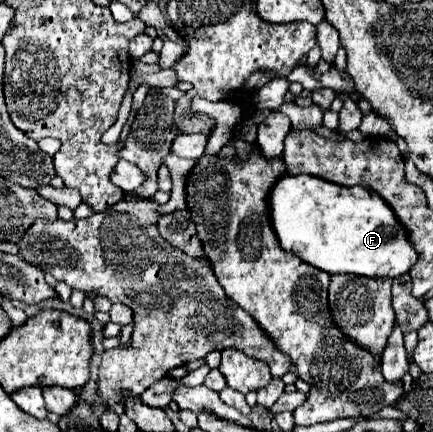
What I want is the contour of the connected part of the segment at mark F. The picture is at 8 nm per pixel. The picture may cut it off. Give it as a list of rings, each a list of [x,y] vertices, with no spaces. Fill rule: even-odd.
[[[283,176],[269,194],[271,224],[281,248],[329,274],[399,278],[411,270],[417,250],[389,204],[371,188],[329,184],[315,176]]]

